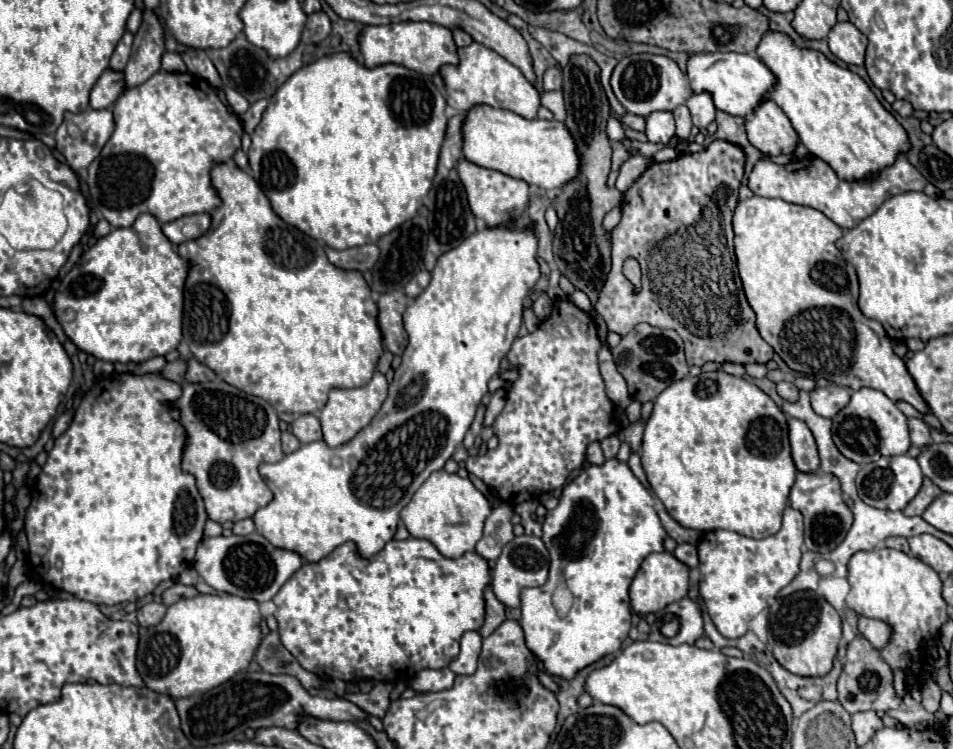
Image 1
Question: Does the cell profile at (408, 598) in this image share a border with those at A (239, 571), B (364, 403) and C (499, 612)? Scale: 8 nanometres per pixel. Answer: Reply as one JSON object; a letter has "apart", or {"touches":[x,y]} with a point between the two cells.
{"A":{"touches":[285,582]},"B":"apart","C":{"touches":[484,605]}}

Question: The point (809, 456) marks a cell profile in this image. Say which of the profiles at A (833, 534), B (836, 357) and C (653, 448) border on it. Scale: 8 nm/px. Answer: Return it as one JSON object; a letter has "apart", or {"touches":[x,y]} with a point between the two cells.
{"A":{"touches":[808,473]},"B":"apart","C":{"touches":[790,446]}}

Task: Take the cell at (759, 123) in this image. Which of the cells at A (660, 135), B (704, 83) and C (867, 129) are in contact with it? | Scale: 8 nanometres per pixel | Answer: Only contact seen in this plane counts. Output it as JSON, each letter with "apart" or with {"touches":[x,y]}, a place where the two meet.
{"A":"apart","B":{"touches":[756,107]},"C":{"touches":[787,117]}}

